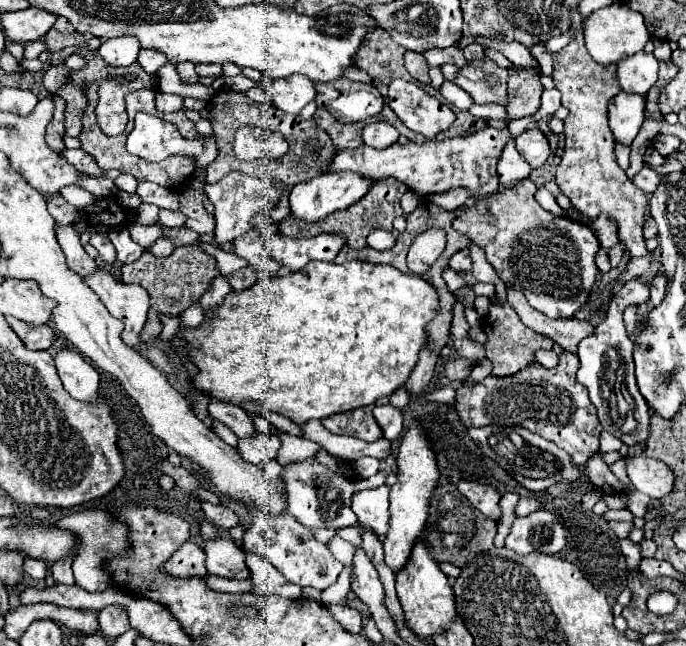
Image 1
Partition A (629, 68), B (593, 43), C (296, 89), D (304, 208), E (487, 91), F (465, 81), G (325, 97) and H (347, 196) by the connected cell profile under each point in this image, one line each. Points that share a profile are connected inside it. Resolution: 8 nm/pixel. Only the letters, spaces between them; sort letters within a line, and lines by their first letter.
A
B
C
D H
E F
G

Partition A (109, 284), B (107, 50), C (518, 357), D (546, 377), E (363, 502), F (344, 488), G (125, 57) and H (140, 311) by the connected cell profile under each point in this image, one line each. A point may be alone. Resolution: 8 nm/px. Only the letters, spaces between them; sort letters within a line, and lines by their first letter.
A H
B G
C
D
E
F

